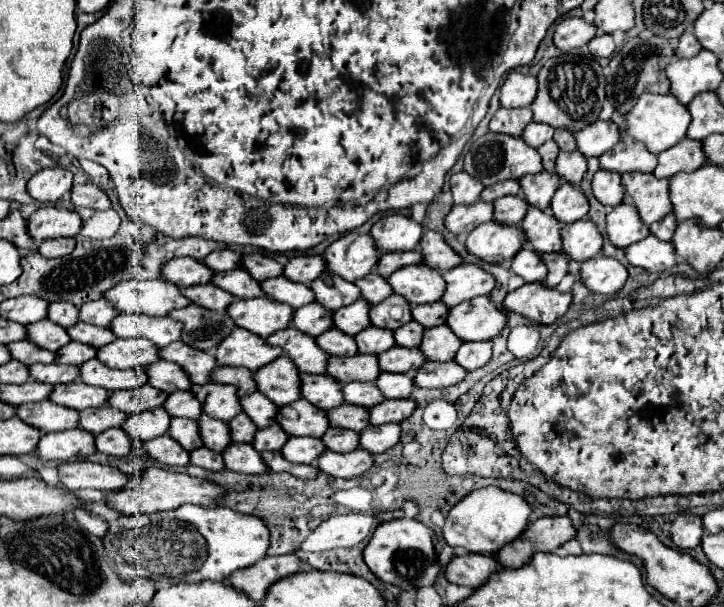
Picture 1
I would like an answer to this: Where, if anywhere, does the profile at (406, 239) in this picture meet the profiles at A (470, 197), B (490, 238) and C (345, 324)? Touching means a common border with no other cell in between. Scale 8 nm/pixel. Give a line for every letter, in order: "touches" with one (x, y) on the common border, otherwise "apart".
A: apart
B: apart
C: apart

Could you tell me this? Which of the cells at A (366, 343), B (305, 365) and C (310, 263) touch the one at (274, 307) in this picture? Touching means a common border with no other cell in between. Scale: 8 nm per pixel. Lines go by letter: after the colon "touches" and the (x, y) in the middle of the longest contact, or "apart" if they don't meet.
A: apart
B: touches (277, 331)
C: apart

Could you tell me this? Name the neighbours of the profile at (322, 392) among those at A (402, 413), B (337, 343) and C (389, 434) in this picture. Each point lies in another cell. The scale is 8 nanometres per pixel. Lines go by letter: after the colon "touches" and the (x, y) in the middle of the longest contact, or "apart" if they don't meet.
A: apart
B: apart
C: apart

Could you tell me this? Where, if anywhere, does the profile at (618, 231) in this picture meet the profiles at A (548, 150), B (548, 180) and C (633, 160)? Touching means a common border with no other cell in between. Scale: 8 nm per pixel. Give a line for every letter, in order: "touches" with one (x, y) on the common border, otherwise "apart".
A: apart
B: apart
C: apart

